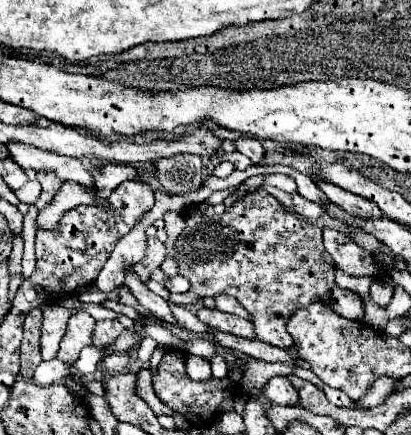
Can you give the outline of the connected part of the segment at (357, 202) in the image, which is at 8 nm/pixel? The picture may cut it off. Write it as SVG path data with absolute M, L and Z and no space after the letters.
M318 180L316 186L328 196L328 200L342 206L352 216L358 216L358 218L382 218L380 208L374 206L374 202L370 202L368 198L350 194L350 192L342 190L342 188L334 186L332 182L326 182L326 180Z

